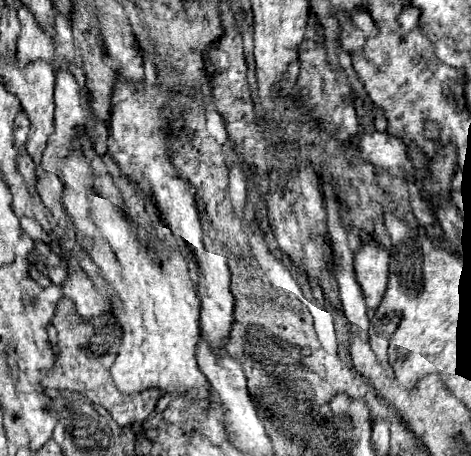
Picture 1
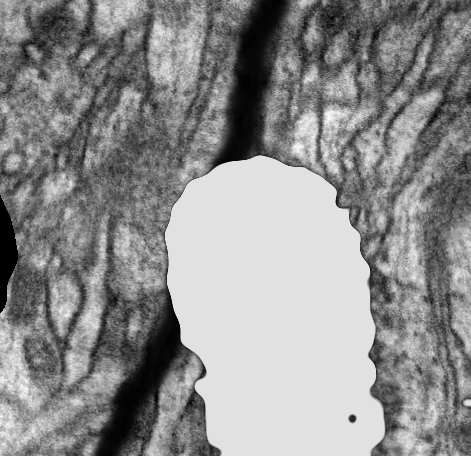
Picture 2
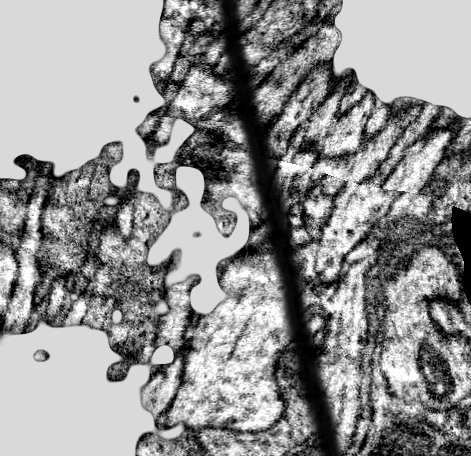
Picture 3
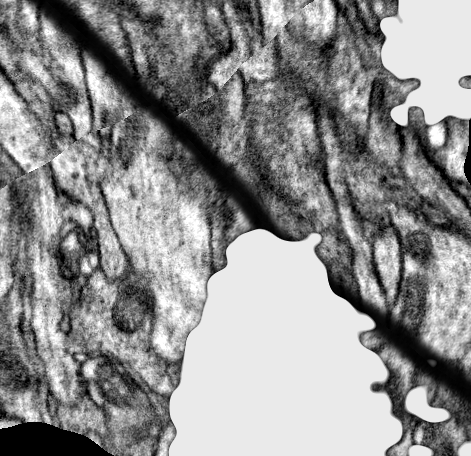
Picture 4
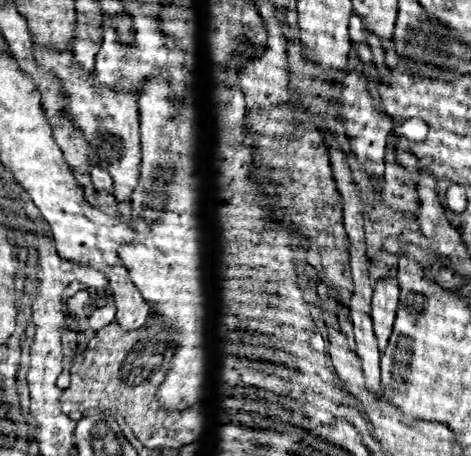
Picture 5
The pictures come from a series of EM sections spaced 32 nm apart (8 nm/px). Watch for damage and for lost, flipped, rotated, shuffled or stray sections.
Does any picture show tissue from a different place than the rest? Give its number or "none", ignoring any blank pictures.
none

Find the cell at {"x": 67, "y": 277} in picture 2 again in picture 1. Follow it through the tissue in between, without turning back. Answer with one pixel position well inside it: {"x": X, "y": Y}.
{"x": 372, "y": 264}

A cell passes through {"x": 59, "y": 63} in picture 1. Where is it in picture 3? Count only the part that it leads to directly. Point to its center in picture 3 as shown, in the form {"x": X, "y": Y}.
{"x": 338, "y": 135}

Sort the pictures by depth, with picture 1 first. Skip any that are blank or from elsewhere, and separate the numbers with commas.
1, 2, 3, 4, 5

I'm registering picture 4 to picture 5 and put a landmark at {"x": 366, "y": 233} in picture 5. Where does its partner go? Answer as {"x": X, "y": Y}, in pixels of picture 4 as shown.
{"x": 350, "y": 185}

